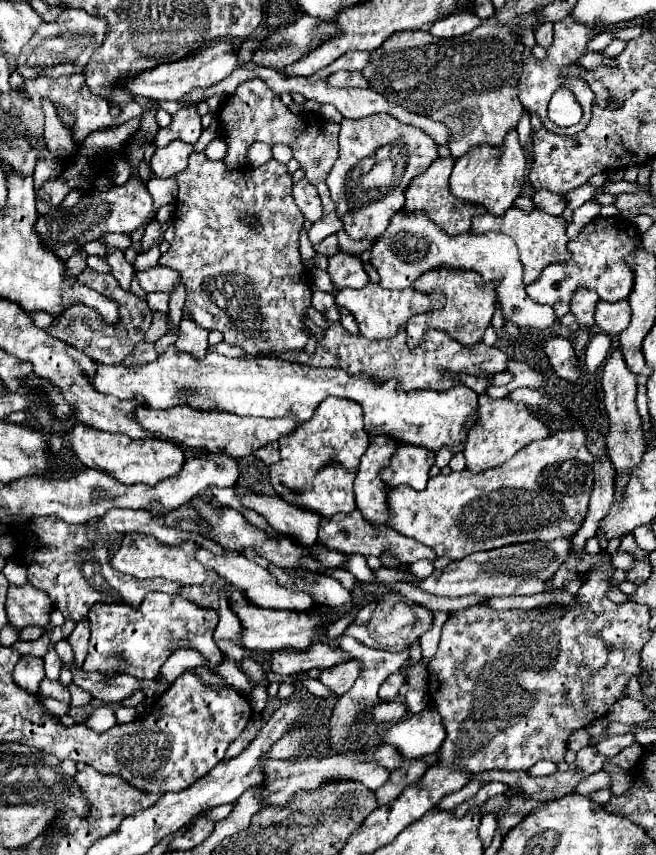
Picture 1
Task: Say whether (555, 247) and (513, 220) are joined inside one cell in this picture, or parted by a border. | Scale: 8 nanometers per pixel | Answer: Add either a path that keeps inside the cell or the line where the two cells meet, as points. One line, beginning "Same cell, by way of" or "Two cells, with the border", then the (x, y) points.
Same cell, by way of (551, 232)

